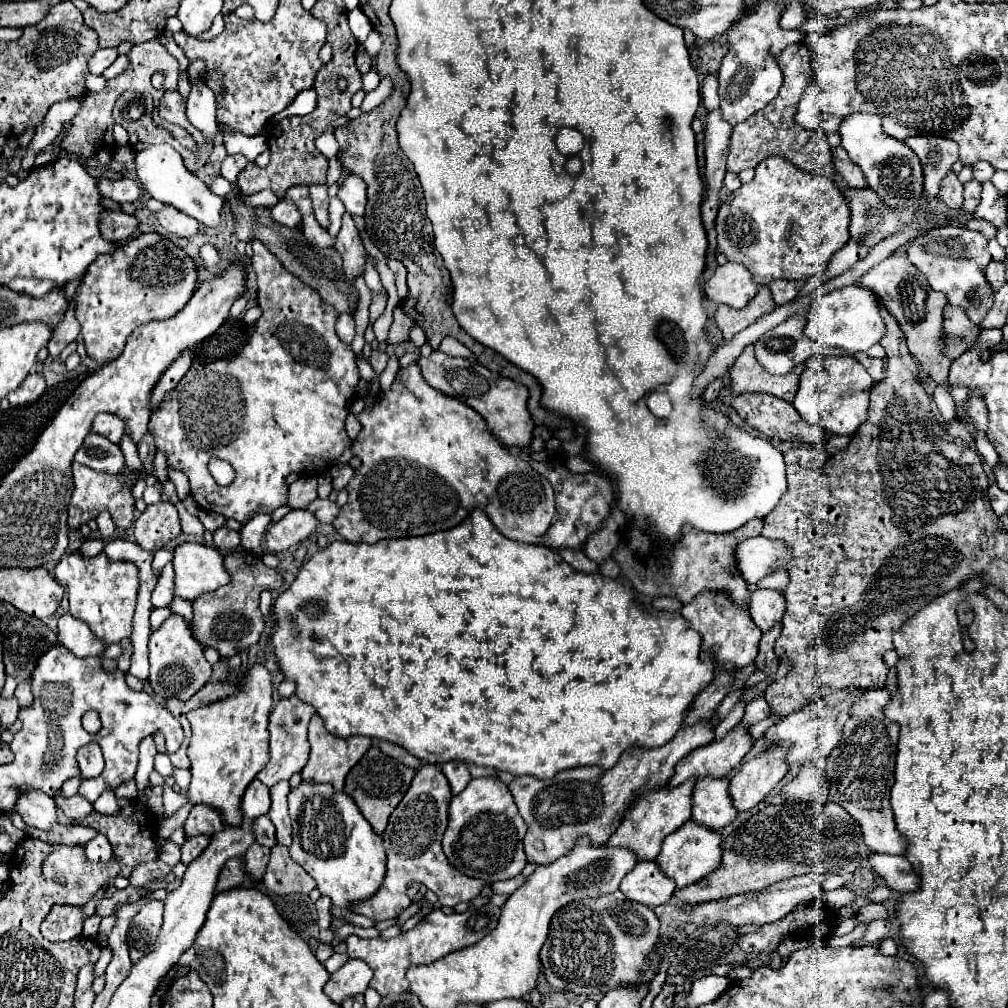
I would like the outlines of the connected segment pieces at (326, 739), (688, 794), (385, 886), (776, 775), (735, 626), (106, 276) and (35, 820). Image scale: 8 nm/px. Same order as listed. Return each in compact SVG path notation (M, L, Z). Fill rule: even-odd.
M314 715L310 721L310 759L306 763L306 769L302 769L302 781L308 783L330 783L334 787L334 791L342 791L344 789L344 779L348 775L348 771L360 761L360 757L366 753L366 749L370 749L372 739L370 737L348 737L348 739L340 739L334 737L326 731L324 721L320 715Z
M696 779L686 781L686 783L678 785L676 789L660 789L660 791L652 791L648 795L644 793L644 797L640 797L636 801L636 805L628 809L620 827L608 839L606 845L608 847L620 847L622 845L622 847L634 851L638 861L654 861L660 853L660 845L662 845L664 837L674 833L678 827L682 827L690 819L694 783L696 783Z
M424 765L422 769L418 769L404 799L390 815L390 823L384 833L384 849L388 855L386 881L382 883L382 889L378 889L378 893L372 897L372 901L364 901L354 911L372 917L374 921L398 917L402 909L412 903L412 899L408 897L408 885L414 881L434 891L444 907L454 907L480 895L482 885L486 887L488 883L484 879L474 879L460 873L454 865L448 863L442 851L442 835L448 825L450 799L450 785L438 765Z
M782 749L774 753L758 753L752 761L744 763L730 779L730 799L738 813L754 809L766 795L784 779L788 765L782 761Z
M710 591L700 593L692 603L684 605L680 613L688 621L690 629L702 635L704 655L712 657L716 667L720 665L724 667L726 663L730 663L736 671L740 671L742 667L748 667L756 659L762 631L754 625L754 621L750 621L748 611L744 607L734 605L724 593L710 593Z
M142 233L136 239L126 241L112 257L100 257L100 261L94 261L94 265L90 265L86 277L82 279L74 295L76 303L74 313L82 327L86 353L96 361L112 361L120 357L128 335L136 327L146 325L150 321L164 321L168 317L174 317L190 301L194 289L196 289L196 269L192 259L180 247L160 237L158 233Z
M24 789L24 797L18 801L18 813L30 827L48 831L58 823L58 807L52 797L38 789Z

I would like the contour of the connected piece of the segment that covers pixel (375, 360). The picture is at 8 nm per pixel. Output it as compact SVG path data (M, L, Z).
M374 349L374 351L372 351L372 357L370 357L370 363L372 363L372 367L374 367L378 373L382 373L382 371L386 369L386 365L388 365L388 355L386 355L384 351Z

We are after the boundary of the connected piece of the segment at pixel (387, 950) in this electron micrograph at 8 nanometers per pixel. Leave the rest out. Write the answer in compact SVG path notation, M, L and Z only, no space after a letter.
M490 903L480 909L470 907L464 913L450 913L450 915L446 915L440 909L434 909L414 929L400 933L398 937L392 937L392 939L380 939L380 937L362 939L356 935L346 937L348 957L362 959L374 971L374 979L370 981L370 987L376 989L380 997L386 997L390 993L406 993L408 991L406 971L412 965L428 965L428 963L434 963L434 961L450 955L452 951L478 943L482 937L486 937L496 927L498 917L500 917L500 909Z

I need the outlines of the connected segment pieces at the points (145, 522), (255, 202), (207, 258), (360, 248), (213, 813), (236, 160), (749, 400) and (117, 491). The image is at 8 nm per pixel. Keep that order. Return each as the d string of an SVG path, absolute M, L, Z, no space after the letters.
M170 501L148 505L134 521L136 543L146 551L158 551L182 533L178 511Z
M270 190L262 191L259 194L251 196L240 195L240 198L250 207L266 206L272 208L279 202L279 198Z
M206 243L200 247L200 259L202 259L202 269L206 269L210 275L220 275L220 255L214 245Z
M344 213L344 217L342 217L342 229L336 237L334 247L340 251L340 255L344 259L346 277L350 281L356 279L362 273L362 267L364 267L364 261L366 261L366 249L360 241L358 229L356 229L354 219L352 219L350 213Z
M194 805L188 819L186 819L184 831L188 837L214 835L222 827L224 827L224 819L222 819L222 813L218 809L210 807L210 805Z
M240 153L228 155L228 157L222 161L222 171L220 171L220 175L222 175L224 179L228 179L232 185L238 185L238 175L240 175L240 171L242 171L248 163L250 163L250 161L248 161L244 155L240 155Z
M726 385L720 393L720 401L730 403L746 423L750 423L754 429L762 431L766 437L778 437L778 439L784 439L784 441L798 441L798 443L806 443L806 445L822 445L822 441L824 441L822 429L810 425L808 421L802 421L800 413L794 409L794 405L786 403L780 397L774 397L774 395L768 395L768 393L740 393L740 395L734 395L730 385Z
M72 463L74 471L74 493L68 505L68 525L70 529L78 529L82 523L88 523L90 519L96 519L98 513L108 511L112 515L112 521L120 529L128 529L134 521L134 497L132 487L140 479L140 471L132 471L128 465L124 465L124 471L118 475L110 475L104 471L94 471L90 467L84 467L80 463Z

